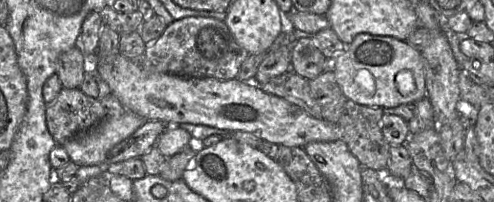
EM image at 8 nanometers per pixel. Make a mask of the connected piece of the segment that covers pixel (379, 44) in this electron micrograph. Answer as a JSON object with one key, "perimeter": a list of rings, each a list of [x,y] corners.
{"perimeter":[[[361,33],[346,49],[330,61],[336,81],[351,101],[370,107],[394,108],[414,104],[427,96],[421,53],[407,42],[387,36]]]}

